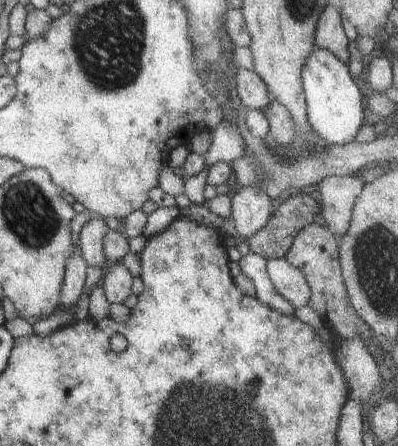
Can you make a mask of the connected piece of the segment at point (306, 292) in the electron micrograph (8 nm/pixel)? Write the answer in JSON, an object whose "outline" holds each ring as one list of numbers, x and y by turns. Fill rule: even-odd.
{"outline":[[282,257,266,260,266,270,276,292,282,298,286,298,295,309,308,306,311,290,304,274,296,266,290,266,290,262]]}

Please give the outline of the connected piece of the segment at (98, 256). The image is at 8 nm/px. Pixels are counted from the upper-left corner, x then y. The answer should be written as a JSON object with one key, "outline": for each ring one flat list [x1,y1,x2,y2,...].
{"outline":[[98,215,91,216,90,220,81,228,80,248,84,260,89,266,105,268,108,265,104,256,103,242,106,232,110,230,104,219]]}

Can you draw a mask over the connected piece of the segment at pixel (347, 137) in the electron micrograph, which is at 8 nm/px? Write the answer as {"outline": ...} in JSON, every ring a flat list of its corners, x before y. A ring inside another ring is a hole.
{"outline":[[314,47,310,58,306,60,306,66,302,68,302,80,307,106,306,114,314,132,329,144,345,145,354,142,356,134,364,123,364,110,362,108,365,91,361,89,361,86,356,86,346,64,338,60,338,57,330,50,320,50,320,48]]}

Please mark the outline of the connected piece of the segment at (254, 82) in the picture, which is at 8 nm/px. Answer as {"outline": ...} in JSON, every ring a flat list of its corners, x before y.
{"outline":[[238,67,235,74,234,91,247,109,262,109,270,102,268,86,258,74]]}

